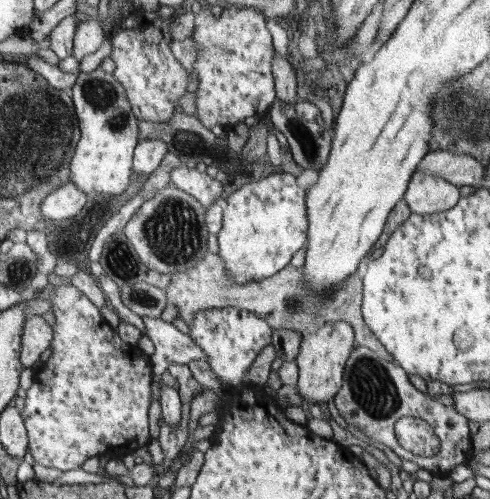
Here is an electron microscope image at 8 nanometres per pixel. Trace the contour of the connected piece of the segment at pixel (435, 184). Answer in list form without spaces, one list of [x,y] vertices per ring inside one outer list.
[[[419,170],[413,174],[404,195],[404,202],[411,213],[437,214],[451,210],[461,199],[459,187],[437,175],[425,175]]]

